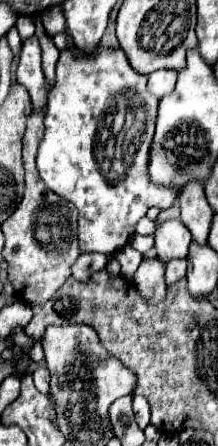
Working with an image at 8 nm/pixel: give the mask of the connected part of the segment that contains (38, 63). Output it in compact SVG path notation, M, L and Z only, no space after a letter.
M30 37L24 41L20 53L20 65L16 73L18 81L28 89L32 97L32 107L36 111L46 109L46 79L42 73L42 55L40 55L40 43L36 37Z

